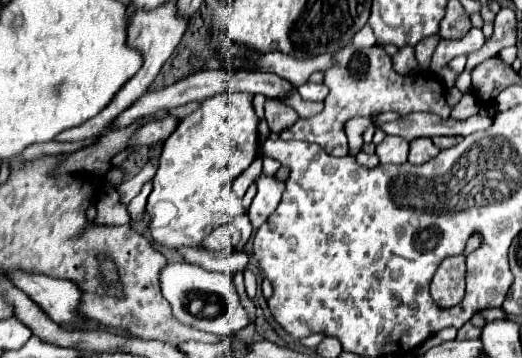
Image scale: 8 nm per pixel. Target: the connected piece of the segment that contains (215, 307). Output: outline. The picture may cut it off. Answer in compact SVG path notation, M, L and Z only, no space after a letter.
M185 261L169 263L161 271L161 291L163 291L163 297L169 301L173 315L181 323L187 323L189 327L195 327L199 331L227 337L227 335L239 333L251 323L247 311L239 301L233 279L225 273L211 273L201 269L199 265L191 265Z

